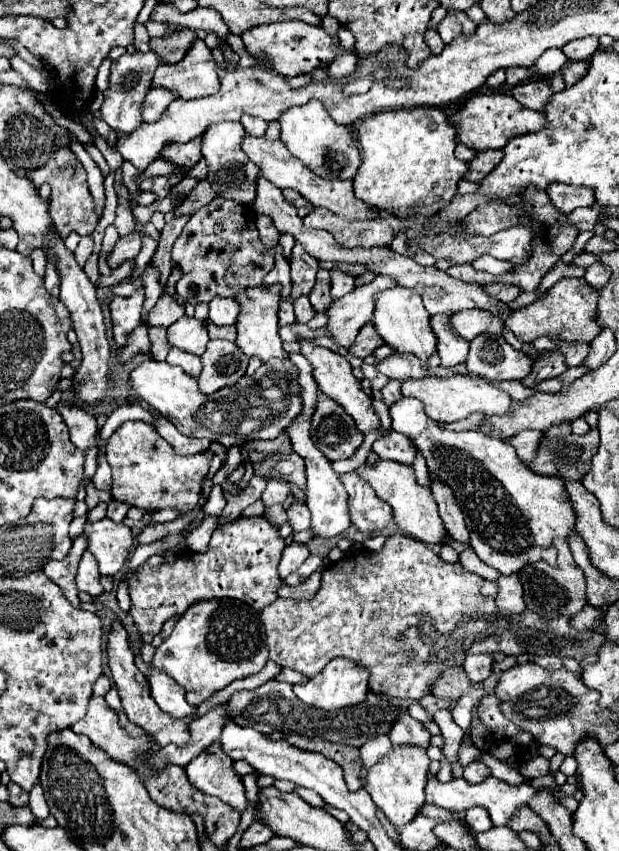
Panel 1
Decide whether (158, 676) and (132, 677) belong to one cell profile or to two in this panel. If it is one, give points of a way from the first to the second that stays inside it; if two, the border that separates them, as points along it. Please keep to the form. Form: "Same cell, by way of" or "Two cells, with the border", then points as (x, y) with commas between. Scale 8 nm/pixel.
Two cells, with the border (147, 676), (151, 697), (156, 701), (159, 709), (162, 709), (172, 718), (177, 719), (184, 719), (195, 715)

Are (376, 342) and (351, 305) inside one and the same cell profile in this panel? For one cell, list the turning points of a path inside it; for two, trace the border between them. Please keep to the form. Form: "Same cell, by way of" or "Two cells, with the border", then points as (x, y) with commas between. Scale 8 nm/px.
Two cells, with the border (349, 351), (349, 349), (352, 348), (352, 346), (355, 344), (356, 338), (358, 337), (360, 330), (368, 322), (372, 321)

